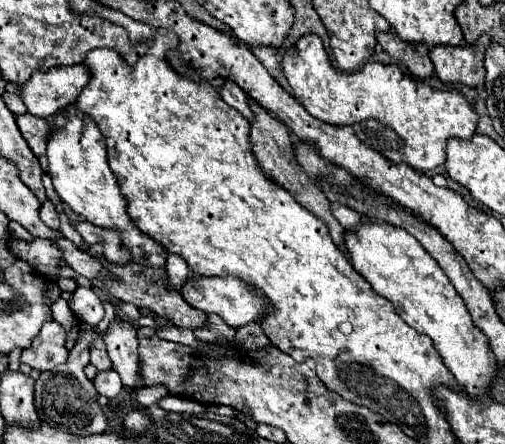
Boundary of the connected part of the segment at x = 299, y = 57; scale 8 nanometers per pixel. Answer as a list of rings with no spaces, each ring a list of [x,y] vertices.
[[[305,34],[299,38],[297,44],[293,44],[285,56],[283,56],[283,72],[293,88],[295,98],[305,106],[305,110],[315,116],[317,120],[323,120],[327,124],[345,126],[351,124],[355,128],[355,134],[359,140],[375,148],[379,154],[389,158],[391,162],[405,162],[415,170],[429,172],[437,166],[441,166],[447,158],[447,138],[471,138],[477,128],[477,112],[467,102],[467,98],[457,88],[445,88],[435,90],[421,80],[415,80],[413,76],[405,74],[397,64],[381,64],[381,62],[367,62],[363,70],[359,72],[339,72],[333,68],[319,36]]]

